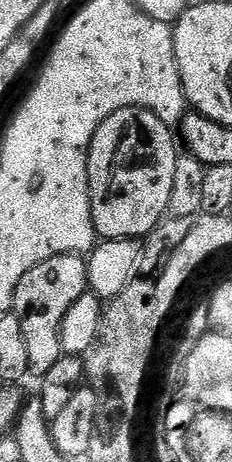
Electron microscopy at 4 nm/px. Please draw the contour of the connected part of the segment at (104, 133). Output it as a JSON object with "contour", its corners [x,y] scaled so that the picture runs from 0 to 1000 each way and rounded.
{"contour":[[[582,229],[578,234],[543,234],[491,242],[491,251],[474,251],[422,277],[422,286],[405,286],[405,303],[379,323],[379,405],[388,407],[388,442],[397,444],[397,483],[414,496],[418,509],[435,517],[461,519],[474,515],[578,515],[591,519],[616,517],[616,506],[638,506],[690,481],[690,470],[711,470],[724,463],[724,444],[733,442],[733,420],[746,413],[750,400],[750,368],[767,344],[759,329],[763,301],[750,297],[746,275],[720,273],[664,247],[638,238],[616,238]]]}

